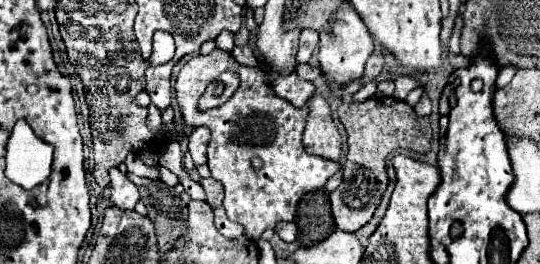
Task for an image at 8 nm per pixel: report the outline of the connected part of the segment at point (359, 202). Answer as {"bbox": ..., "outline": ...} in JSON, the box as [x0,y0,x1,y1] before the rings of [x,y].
{"bbox":[330,97,432,231],"outline":[[[372,97],[362,103],[350,103],[350,105],[342,103],[338,107],[338,117],[348,133],[348,151],[344,157],[344,179],[342,179],[340,187],[330,193],[330,205],[332,205],[334,223],[338,229],[358,231],[362,225],[366,225],[370,221],[370,217],[374,215],[374,211],[382,199],[382,193],[386,191],[386,185],[388,185],[386,157],[388,157],[388,153],[394,149],[412,149],[418,153],[426,153],[430,149],[432,127],[430,127],[428,117],[418,117],[408,103],[398,101],[394,97]]]}

